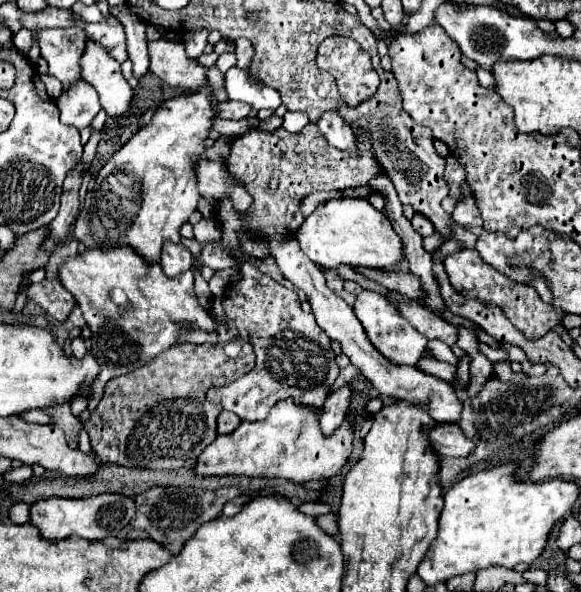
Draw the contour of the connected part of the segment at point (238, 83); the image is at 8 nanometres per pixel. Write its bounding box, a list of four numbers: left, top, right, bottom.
[225,67,281,111]

